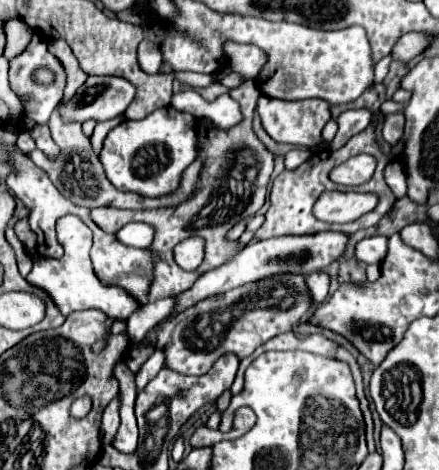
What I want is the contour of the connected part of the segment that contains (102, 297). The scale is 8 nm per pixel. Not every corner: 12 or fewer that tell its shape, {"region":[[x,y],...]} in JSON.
{"region":[[56,223],[60,259],[36,257],[26,279],[64,315],[100,309],[126,321],[138,303],[106,287],[90,261],[92,231]]}

